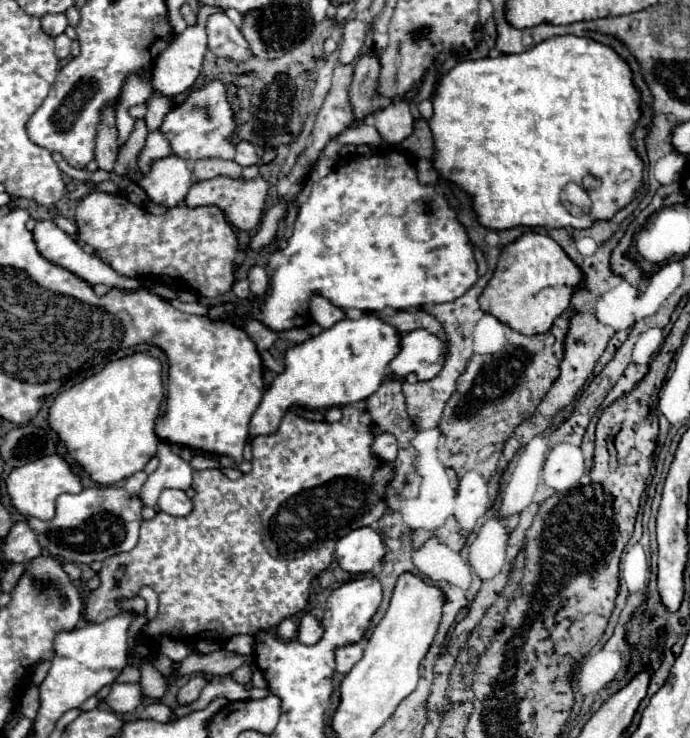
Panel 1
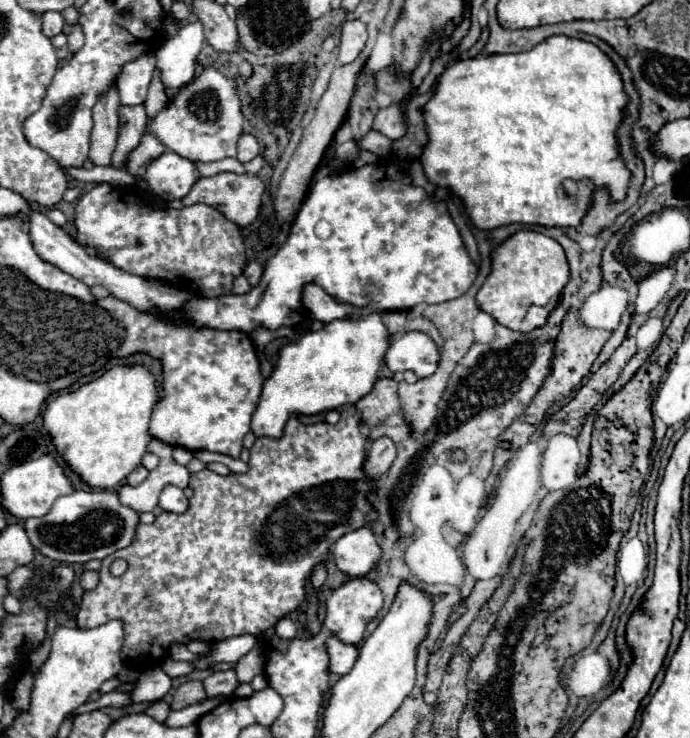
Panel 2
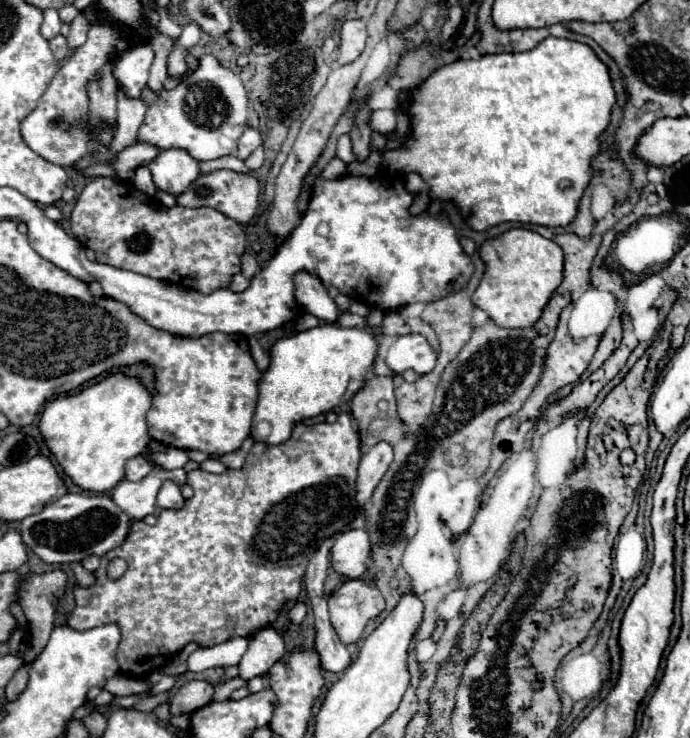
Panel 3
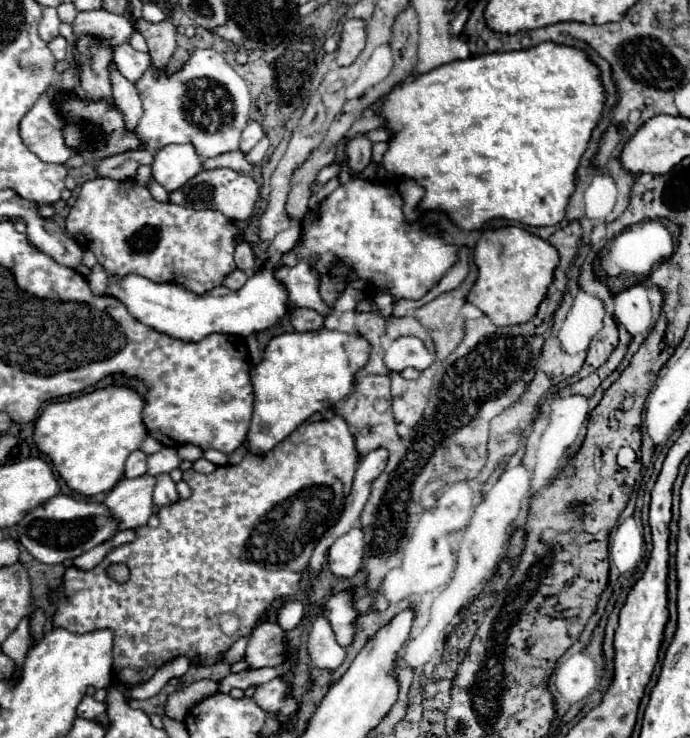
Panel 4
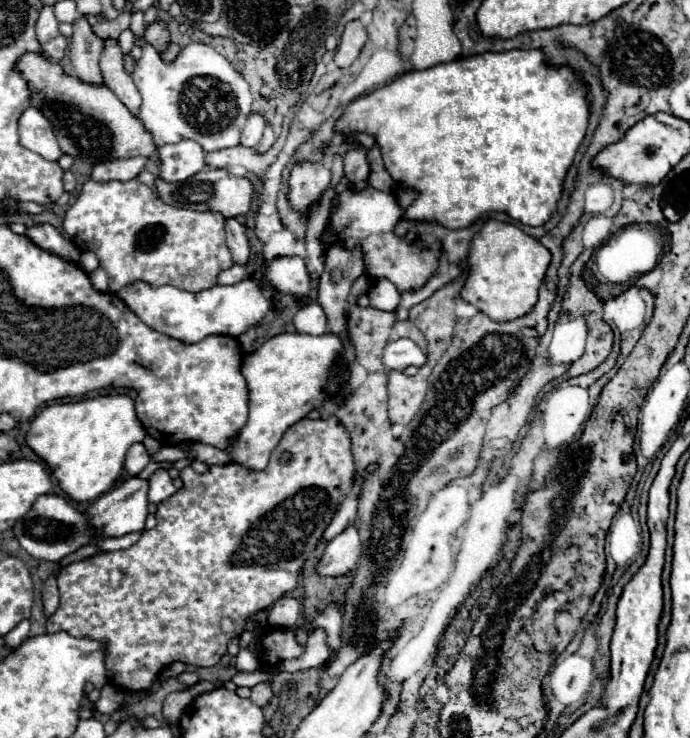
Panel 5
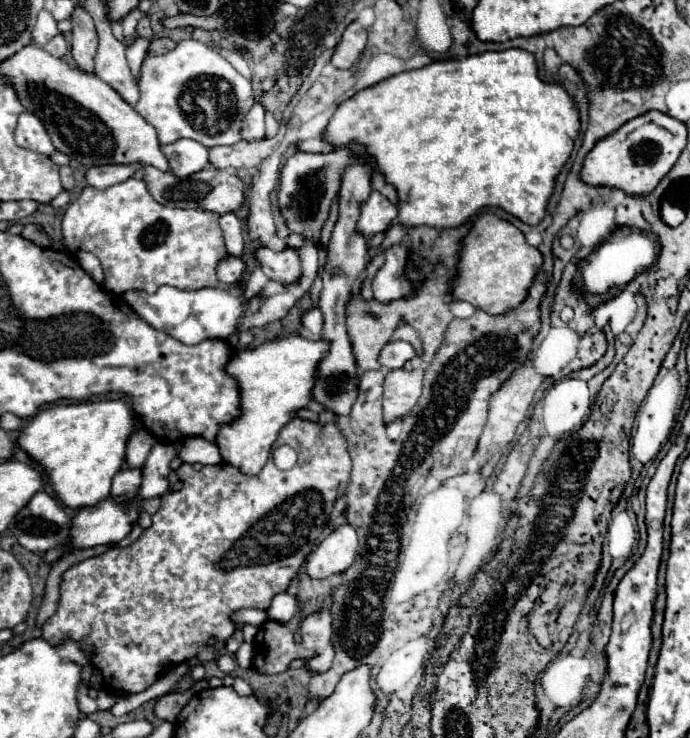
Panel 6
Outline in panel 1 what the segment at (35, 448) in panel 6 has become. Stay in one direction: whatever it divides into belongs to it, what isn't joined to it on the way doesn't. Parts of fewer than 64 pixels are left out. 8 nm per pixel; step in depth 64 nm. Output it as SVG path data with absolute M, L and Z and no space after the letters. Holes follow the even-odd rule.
M132 354L120 360L112 360L98 374L82 380L80 384L60 392L50 406L48 426L58 434L60 444L68 450L70 458L82 466L82 470L100 486L112 486L144 470L150 456L156 454L158 436L154 434L154 420L160 414L164 388L160 378L160 362L148 354Z

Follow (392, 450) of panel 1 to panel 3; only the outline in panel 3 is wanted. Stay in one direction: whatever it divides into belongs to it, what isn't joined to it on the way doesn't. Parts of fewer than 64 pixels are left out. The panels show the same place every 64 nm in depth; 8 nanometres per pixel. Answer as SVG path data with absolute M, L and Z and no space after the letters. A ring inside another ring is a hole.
M378 442L376 446L368 448L358 466L358 478L356 478L356 504L358 510L364 508L366 500L372 496L374 488L378 486L380 478L384 476L384 470L388 470L392 462L392 446L388 442Z

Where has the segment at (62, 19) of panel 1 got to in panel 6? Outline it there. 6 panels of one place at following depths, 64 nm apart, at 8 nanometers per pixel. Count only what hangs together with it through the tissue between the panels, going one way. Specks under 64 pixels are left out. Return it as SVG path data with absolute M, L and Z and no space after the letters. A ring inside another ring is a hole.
M42 10L38 14L38 22L32 30L32 42L38 46L44 46L48 40L52 40L58 34L60 34L60 30L56 26L56 20L52 18L52 14L48 10Z

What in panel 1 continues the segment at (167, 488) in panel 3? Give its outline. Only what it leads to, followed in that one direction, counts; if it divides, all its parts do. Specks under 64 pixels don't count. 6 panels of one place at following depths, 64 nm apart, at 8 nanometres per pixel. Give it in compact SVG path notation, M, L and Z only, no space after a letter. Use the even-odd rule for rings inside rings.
M164 490L160 494L158 506L162 512L172 514L172 516L186 516L192 512L190 498L182 490Z

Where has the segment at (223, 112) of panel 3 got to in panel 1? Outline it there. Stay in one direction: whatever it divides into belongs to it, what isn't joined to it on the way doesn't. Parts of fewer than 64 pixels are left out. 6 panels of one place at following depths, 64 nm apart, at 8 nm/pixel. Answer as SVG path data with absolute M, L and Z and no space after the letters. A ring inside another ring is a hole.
M212 78L202 88L188 92L186 100L176 104L168 116L164 116L164 124L160 132L170 142L170 148L176 156L184 160L202 160L202 158L222 158L234 160L236 146L232 144L232 132L236 132L238 124L234 118L234 108L228 100L228 92L222 80Z

